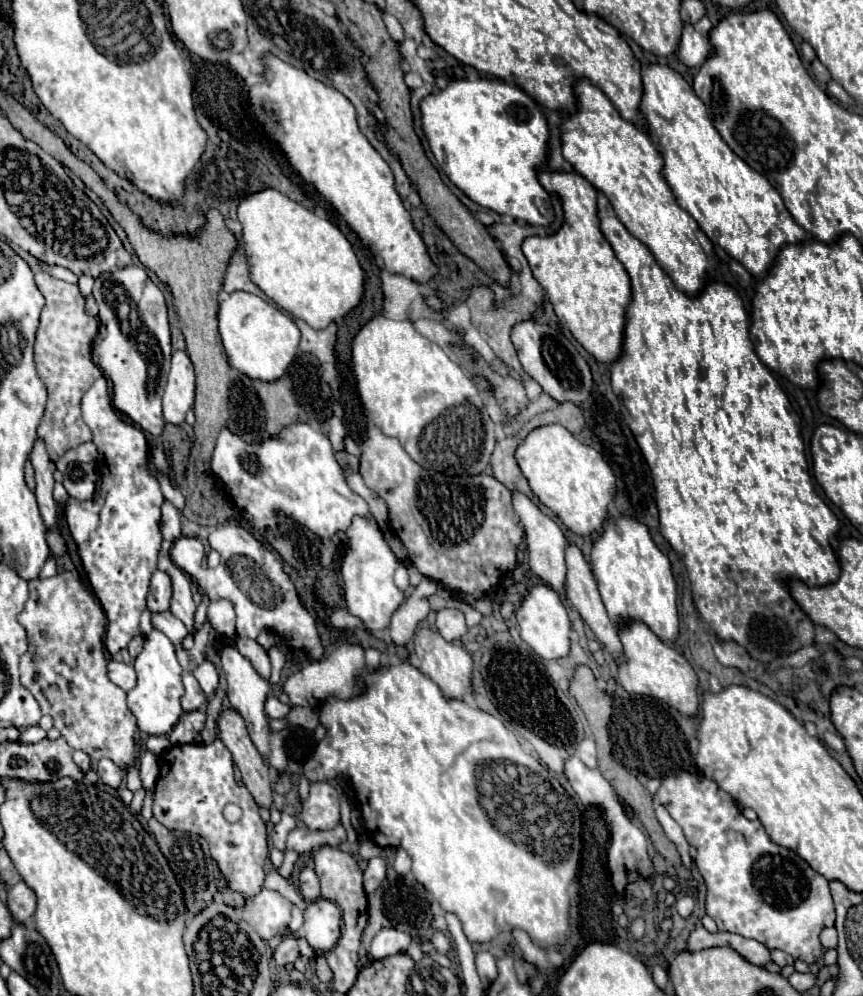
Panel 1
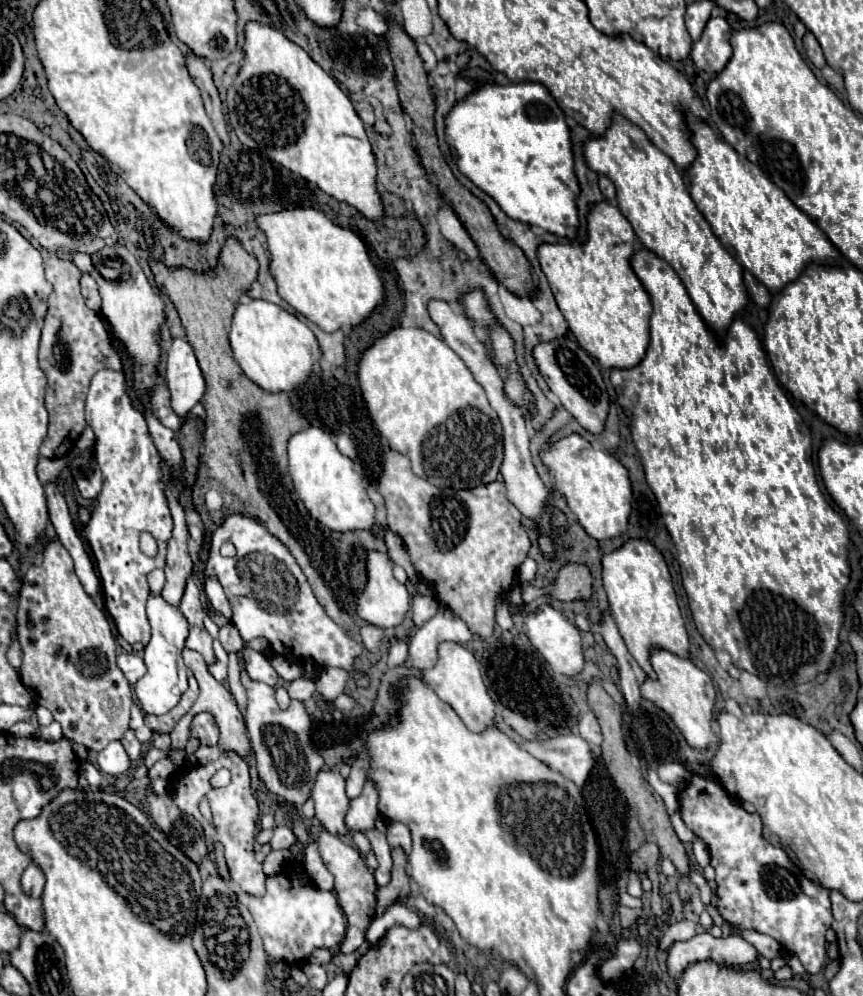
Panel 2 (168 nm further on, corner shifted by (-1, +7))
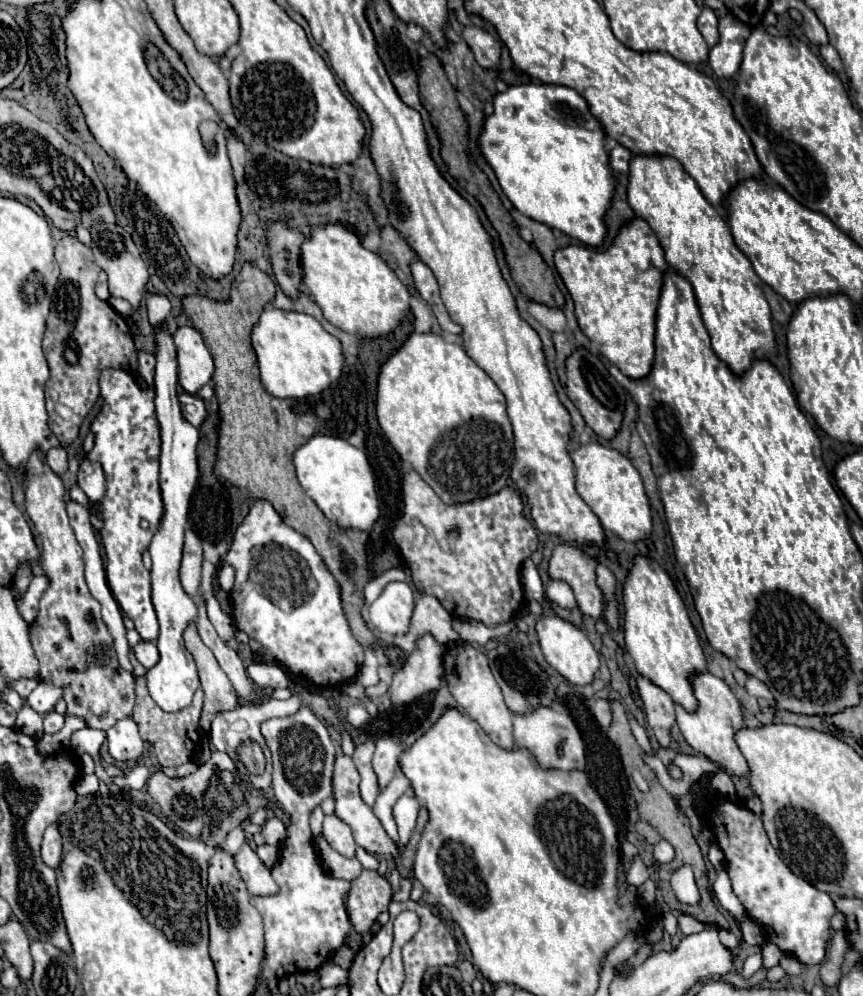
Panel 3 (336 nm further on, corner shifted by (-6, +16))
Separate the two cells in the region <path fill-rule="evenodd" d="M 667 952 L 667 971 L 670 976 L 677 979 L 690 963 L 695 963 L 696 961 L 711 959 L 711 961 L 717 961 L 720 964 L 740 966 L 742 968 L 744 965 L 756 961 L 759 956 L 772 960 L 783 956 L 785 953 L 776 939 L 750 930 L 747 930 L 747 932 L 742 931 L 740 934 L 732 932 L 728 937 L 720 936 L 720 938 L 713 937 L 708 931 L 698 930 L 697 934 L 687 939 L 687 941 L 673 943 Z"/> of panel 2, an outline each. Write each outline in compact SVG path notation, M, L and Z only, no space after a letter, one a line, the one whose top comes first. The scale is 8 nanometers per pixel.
M698 930L687 941L673 943L667 952L667 971L677 979L690 963L696 961L711 959L720 964L742 968L759 958L756 947L736 932L728 937L716 938L708 931Z
M747 930L747 932L740 932L741 937L744 937L746 941L752 943L754 947L756 947L756 951L758 951L759 956L767 957L767 959L774 959L777 957L783 956L785 951L783 947L781 947L780 943L776 941L776 939L763 934L757 933L756 931Z

